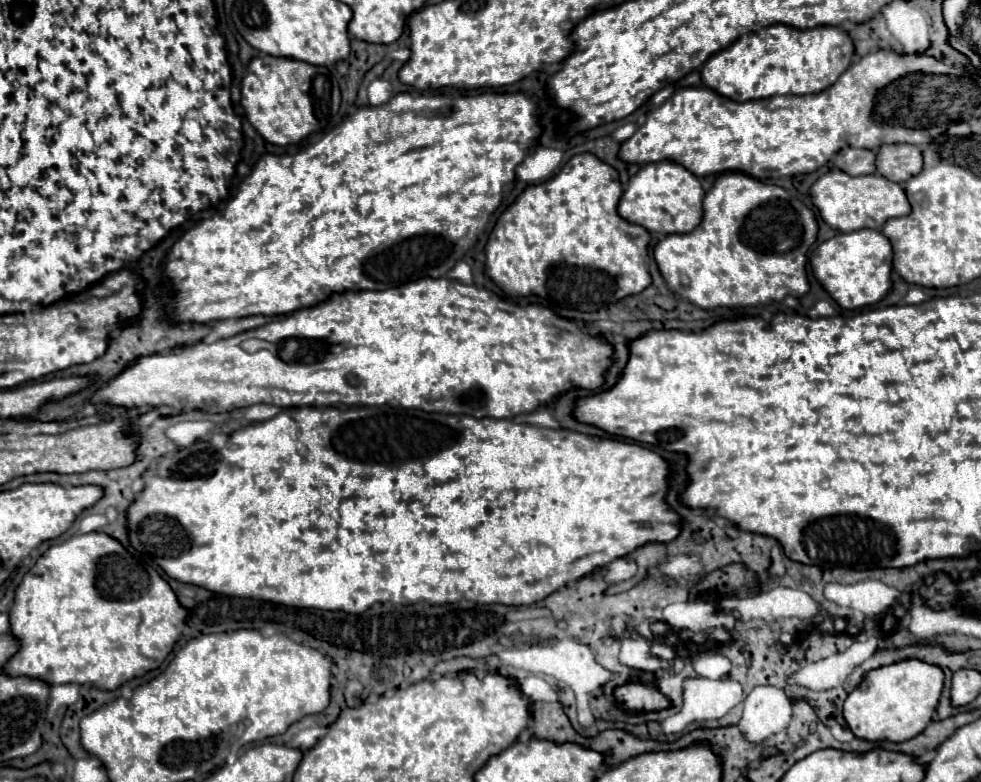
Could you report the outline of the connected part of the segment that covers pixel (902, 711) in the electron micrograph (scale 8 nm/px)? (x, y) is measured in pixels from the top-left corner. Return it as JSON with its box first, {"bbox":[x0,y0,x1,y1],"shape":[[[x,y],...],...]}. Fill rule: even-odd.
{"bbox":[844,661,944,743],"shape":[[[902,661],[896,665],[880,667],[864,677],[858,689],[854,689],[848,699],[844,701],[844,719],[848,729],[866,741],[894,741],[894,743],[904,743],[916,735],[920,735],[926,725],[932,721],[932,713],[936,711],[940,691],[944,683],[944,673],[942,669],[936,669],[934,665],[928,665],[924,661]]]}

